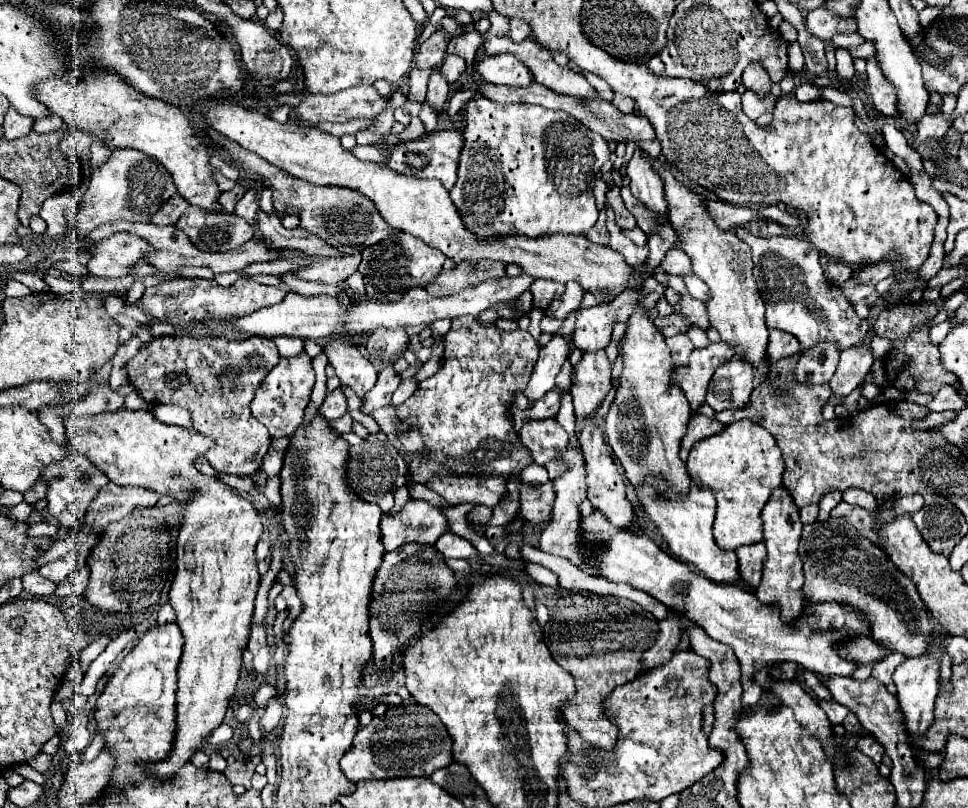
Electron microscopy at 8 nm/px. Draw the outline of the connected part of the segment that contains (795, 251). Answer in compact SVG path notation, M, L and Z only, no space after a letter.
M746 227L736 229L738 239L750 245L754 259L754 277L766 305L766 325L794 335L800 341L800 353L806 353L822 341L836 341L840 351L862 345L870 331L866 319L860 319L840 287L832 287L820 267L820 253L804 237L756 237Z

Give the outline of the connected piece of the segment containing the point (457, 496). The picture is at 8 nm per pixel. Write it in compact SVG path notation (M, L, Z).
M438 477L428 487L448 503L480 503L494 507L506 493L508 477Z

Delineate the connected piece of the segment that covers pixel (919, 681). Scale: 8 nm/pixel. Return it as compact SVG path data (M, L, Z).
M934 635L934 643L932 643L932 651L920 657L908 657L892 675L894 685L898 689L896 697L900 703L900 709L906 717L906 729L910 735L922 735L934 721L934 699L940 691L938 685L938 677L940 677L940 659L944 653L944 641L942 635Z

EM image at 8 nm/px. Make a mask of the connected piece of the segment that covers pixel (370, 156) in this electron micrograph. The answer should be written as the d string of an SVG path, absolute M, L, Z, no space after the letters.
M356 145L352 149L352 155L362 159L362 161L372 161L372 163L384 163L386 161L386 155L380 149L370 147L370 145Z

